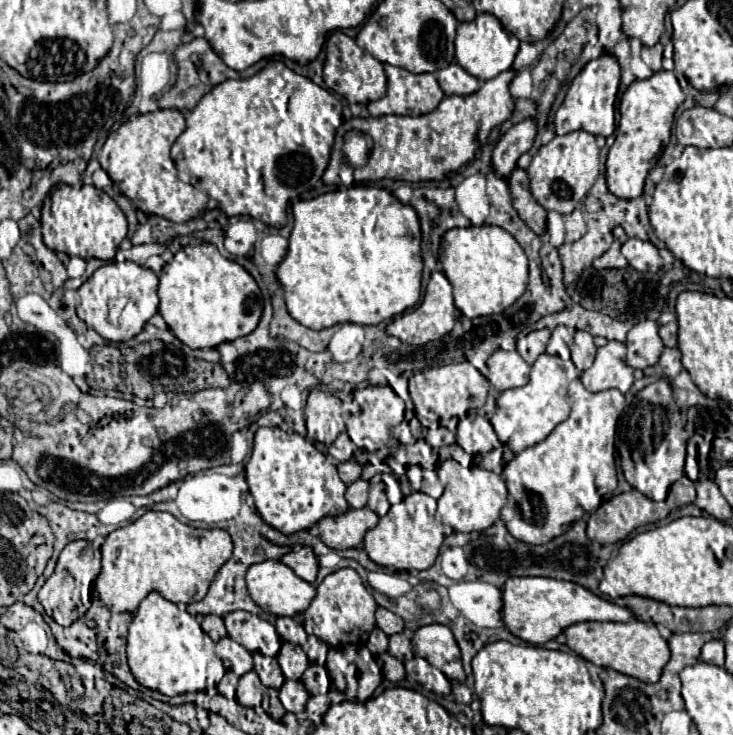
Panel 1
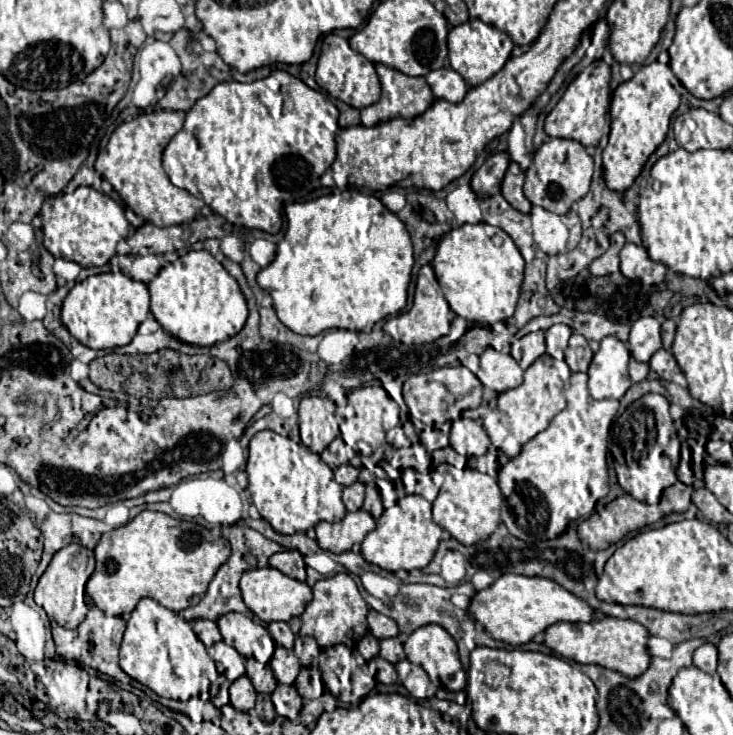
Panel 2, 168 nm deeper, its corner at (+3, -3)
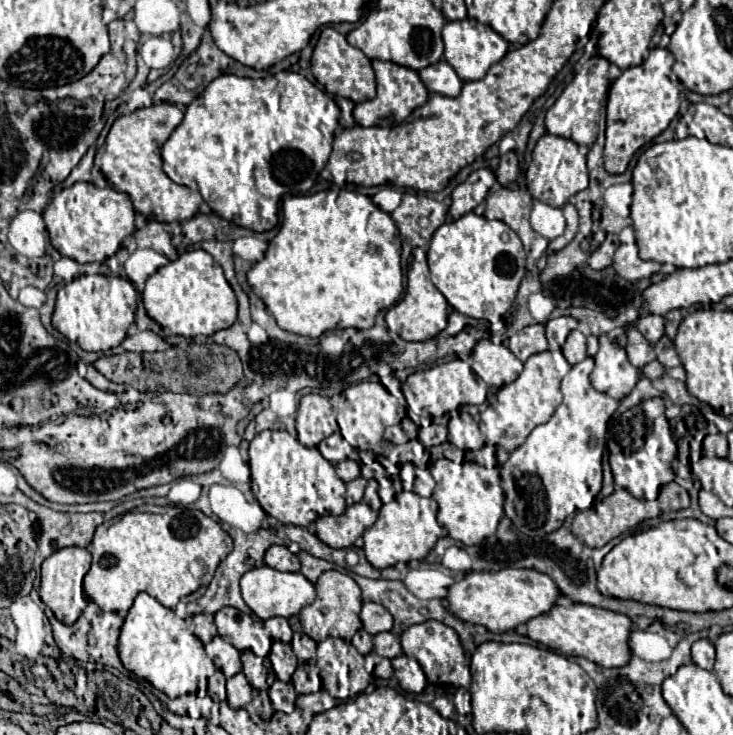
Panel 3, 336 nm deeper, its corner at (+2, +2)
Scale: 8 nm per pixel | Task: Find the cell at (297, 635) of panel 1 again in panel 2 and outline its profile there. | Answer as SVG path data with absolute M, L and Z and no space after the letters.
M273 621L273 623L269 623L269 625L264 625L269 629L269 635L273 637L276 647L287 647L287 649L293 647L295 635L291 633L291 629L289 629L289 625L287 625L285 621Z

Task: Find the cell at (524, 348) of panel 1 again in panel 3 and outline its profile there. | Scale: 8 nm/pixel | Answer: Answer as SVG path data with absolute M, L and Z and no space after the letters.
M542 324L526 326L518 334L514 334L510 338L510 350L522 362L526 362L532 354L540 354L540 352L548 350L548 340L544 336L544 326Z

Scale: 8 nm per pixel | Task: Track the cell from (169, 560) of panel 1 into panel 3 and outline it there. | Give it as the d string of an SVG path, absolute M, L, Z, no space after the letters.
M142 504L96 528L90 544L92 568L86 574L84 592L102 610L120 614L130 610L138 592L148 592L160 604L176 608L180 598L210 584L218 564L230 552L232 538L200 510Z

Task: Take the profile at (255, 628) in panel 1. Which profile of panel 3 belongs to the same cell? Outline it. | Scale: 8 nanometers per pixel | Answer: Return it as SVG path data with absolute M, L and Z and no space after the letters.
M222 608L214 614L218 634L240 652L252 650L256 656L268 656L272 640L264 632L264 624L238 608Z

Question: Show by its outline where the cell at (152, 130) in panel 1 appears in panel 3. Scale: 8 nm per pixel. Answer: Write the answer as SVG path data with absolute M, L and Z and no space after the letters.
M154 104L132 114L120 116L104 142L104 148L96 154L94 164L104 172L106 180L120 192L128 194L134 210L144 214L148 220L158 222L180 222L188 220L198 212L198 206L204 202L200 192L172 182L162 170L160 148L182 122L184 114L174 104Z

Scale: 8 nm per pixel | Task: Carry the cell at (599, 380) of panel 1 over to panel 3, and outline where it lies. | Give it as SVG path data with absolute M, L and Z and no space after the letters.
M610 334L600 336L600 350L594 356L594 372L590 376L592 386L616 400L622 400L638 382L638 370L628 362L626 350L618 346Z

